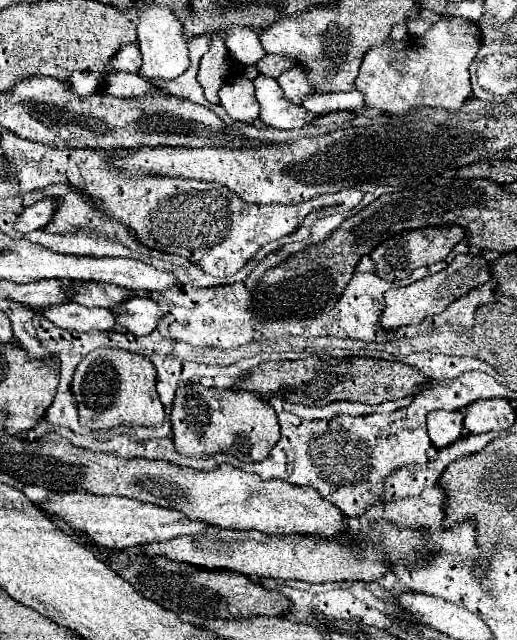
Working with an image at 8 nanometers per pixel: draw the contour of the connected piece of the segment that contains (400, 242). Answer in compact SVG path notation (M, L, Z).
M440 226L440 228L422 228L422 230L408 230L402 234L396 234L388 238L384 244L380 244L370 258L374 260L374 270L384 280L404 280L412 274L412 270L420 266L430 266L436 262L442 262L452 248L464 238L464 228L460 226Z

